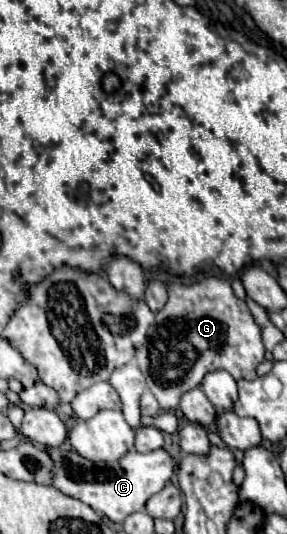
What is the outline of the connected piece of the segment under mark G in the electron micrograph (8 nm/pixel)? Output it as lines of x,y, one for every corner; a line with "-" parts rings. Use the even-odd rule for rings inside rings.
206,277
192,285
182,285
182,283
168,285
168,303
162,311
156,313
156,323
148,329
148,343
138,349
136,363
144,373
148,389
158,399
160,407
170,411
178,409
178,399
182,399
186,391
200,387
204,375
210,371
226,369
236,381
254,379
256,367
264,361
264,353
266,349
262,345
260,327
254,323
246,303
234,295
230,281
218,277

